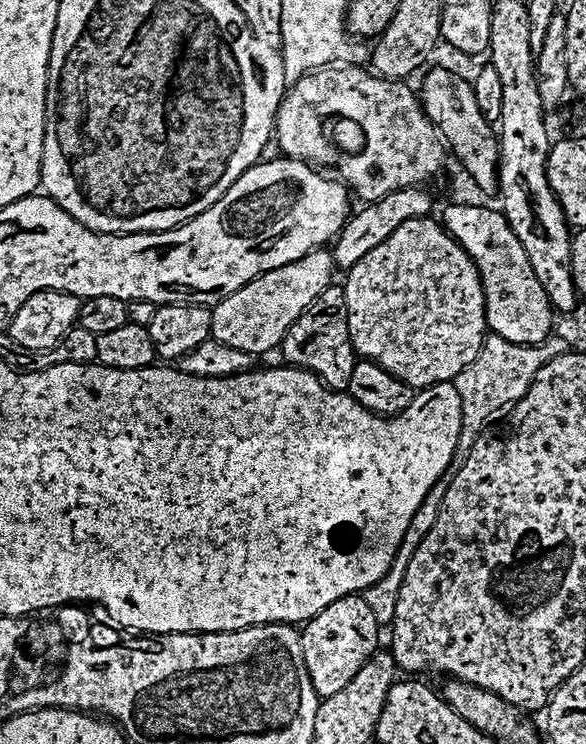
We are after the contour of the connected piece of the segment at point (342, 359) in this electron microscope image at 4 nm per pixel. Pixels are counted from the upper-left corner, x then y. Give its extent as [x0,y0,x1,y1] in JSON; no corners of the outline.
[278,283,358,390]

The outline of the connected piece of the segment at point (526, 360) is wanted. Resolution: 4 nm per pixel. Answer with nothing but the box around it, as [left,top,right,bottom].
[455,332,570,457]

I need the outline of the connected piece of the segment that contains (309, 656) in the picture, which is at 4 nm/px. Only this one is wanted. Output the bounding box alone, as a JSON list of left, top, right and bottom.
[300,594,382,698]

